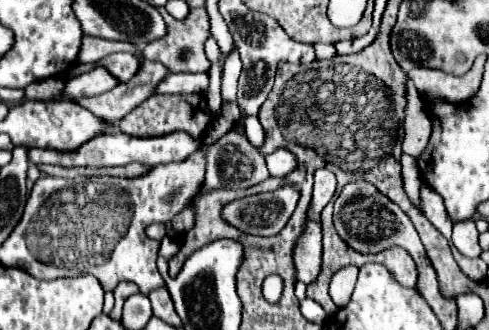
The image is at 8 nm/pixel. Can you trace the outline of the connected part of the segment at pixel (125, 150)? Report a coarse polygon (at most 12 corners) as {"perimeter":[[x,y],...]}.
{"perimeter":[[106,129],[72,153],[30,149],[62,167],[184,161],[200,141],[182,131],[132,137]]}

